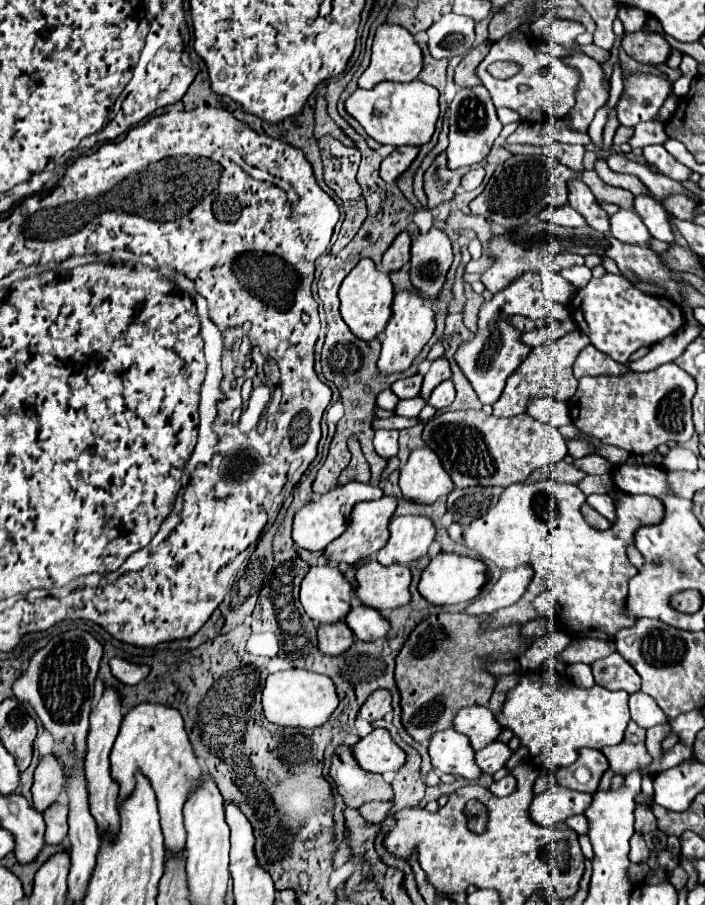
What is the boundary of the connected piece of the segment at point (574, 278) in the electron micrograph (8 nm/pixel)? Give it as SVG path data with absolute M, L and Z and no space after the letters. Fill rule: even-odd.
M572 266L572 268L566 268L566 270L560 268L558 274L562 278L566 278L570 284L574 284L576 288L586 286L590 282L590 278L592 278L592 270L588 266Z

